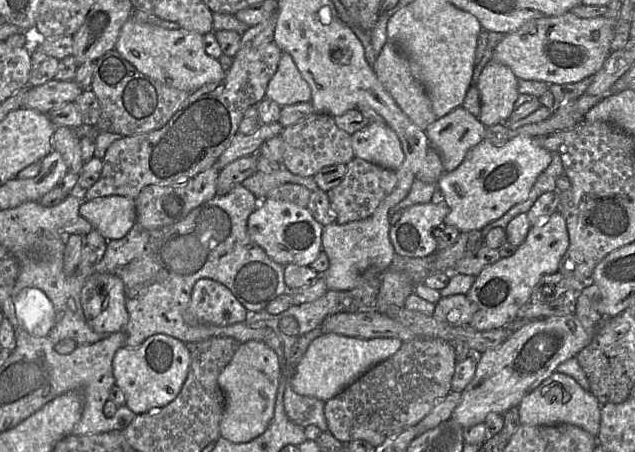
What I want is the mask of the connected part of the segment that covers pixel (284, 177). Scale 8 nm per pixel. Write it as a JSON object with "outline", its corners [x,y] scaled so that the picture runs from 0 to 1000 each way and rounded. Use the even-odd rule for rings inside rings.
{"outline":[[[447,363],[441,365],[438,378],[427,385],[405,378],[378,407],[397,425],[406,442],[414,442],[425,420],[449,405],[477,409],[490,425],[504,420],[493,392],[476,392],[461,385],[447,367]]]}

